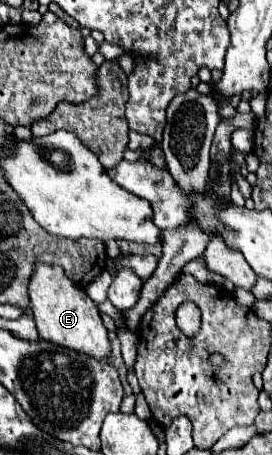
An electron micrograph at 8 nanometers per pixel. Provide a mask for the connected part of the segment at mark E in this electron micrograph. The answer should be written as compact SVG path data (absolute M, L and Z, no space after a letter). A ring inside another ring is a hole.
M46 263L34 265L34 273L28 285L28 295L30 295L30 311L42 339L62 347L72 347L80 353L86 353L98 359L108 357L110 353L108 331L102 325L96 303L86 295L82 287L74 285L64 275L64 269L60 265L46 265Z

